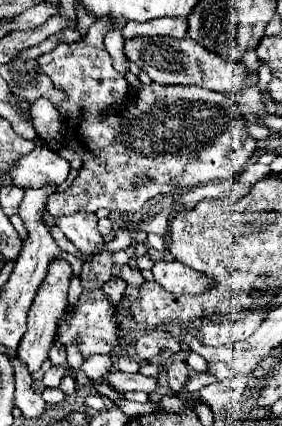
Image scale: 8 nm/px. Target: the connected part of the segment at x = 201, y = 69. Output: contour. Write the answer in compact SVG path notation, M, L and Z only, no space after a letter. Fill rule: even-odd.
M129 38L125 40L125 54L137 66L147 66L147 74L159 84L195 84L215 92L229 92L257 84L257 76L249 76L243 64L231 64L225 58L205 50L191 38Z

